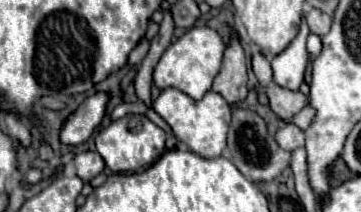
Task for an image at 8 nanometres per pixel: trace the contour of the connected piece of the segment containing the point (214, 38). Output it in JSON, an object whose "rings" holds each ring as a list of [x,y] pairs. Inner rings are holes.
{"rings":[[[209,26],[187,30],[187,34],[183,34],[179,40],[175,40],[161,56],[159,64],[153,70],[153,84],[159,90],[177,88],[177,90],[185,92],[187,96],[191,96],[193,100],[201,100],[205,96],[205,92],[211,90],[213,78],[219,74],[223,48],[225,48],[225,42]]]}

